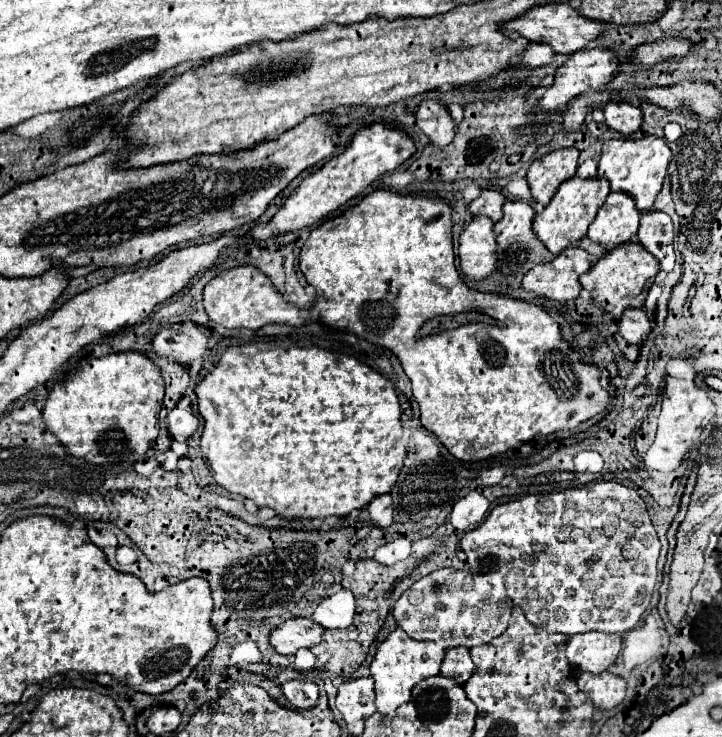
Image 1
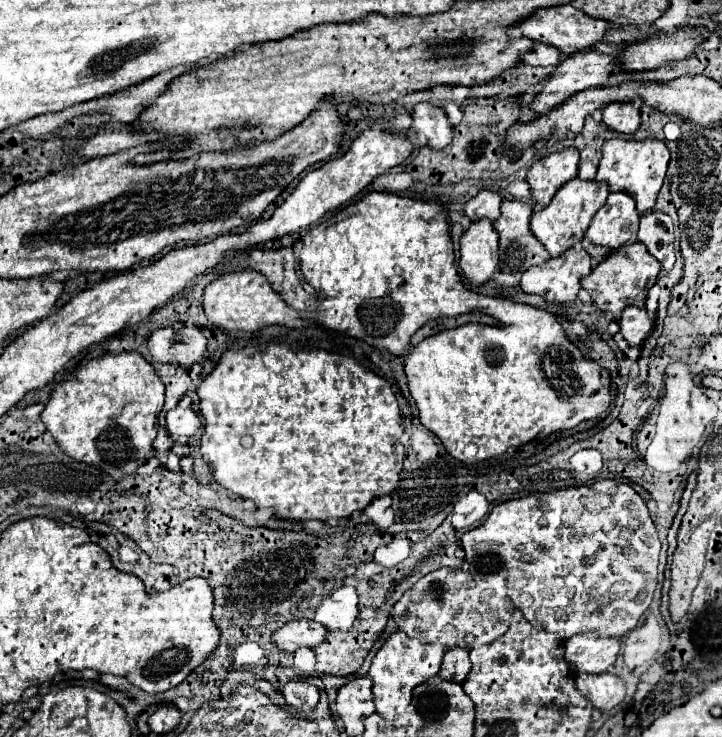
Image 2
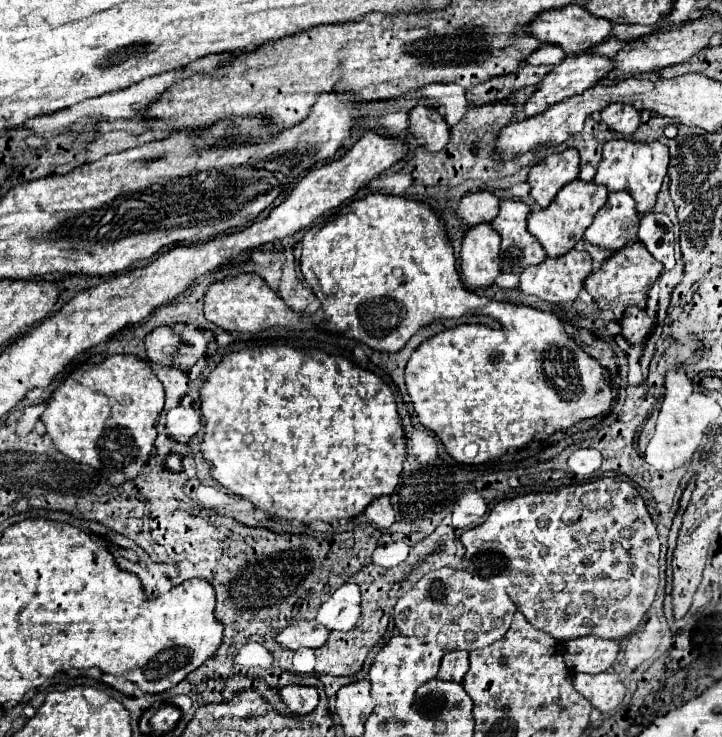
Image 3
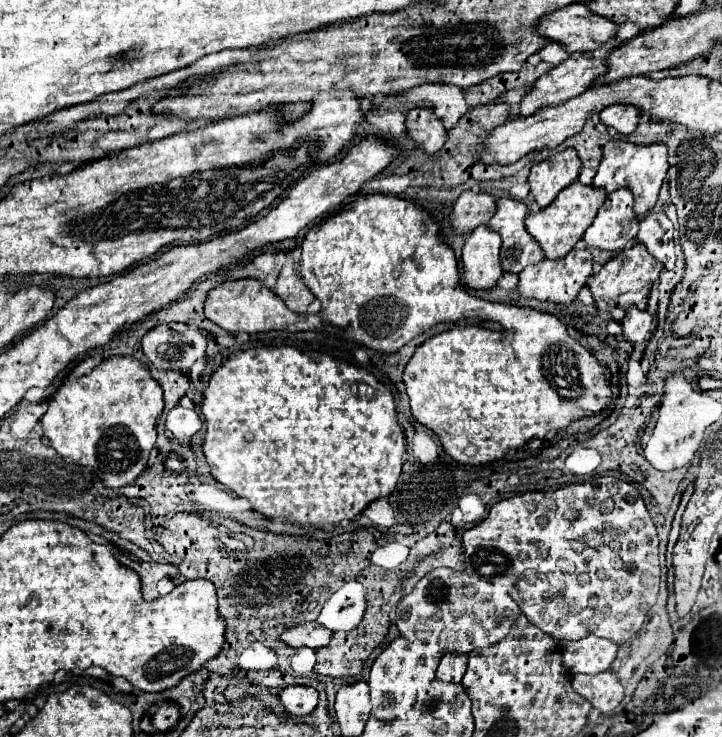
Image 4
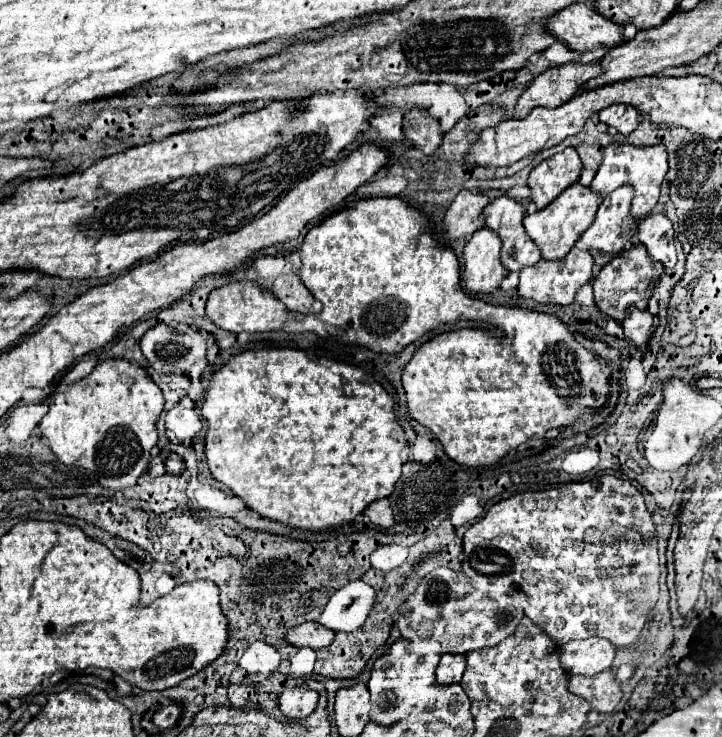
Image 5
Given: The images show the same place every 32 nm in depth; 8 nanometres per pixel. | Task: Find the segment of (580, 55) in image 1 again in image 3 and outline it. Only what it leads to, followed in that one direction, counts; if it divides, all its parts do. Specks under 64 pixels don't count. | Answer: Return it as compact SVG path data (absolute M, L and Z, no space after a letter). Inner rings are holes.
M578 54L578 56L568 56L564 58L552 72L548 72L536 92L524 102L524 114L526 116L534 116L536 112L542 112L544 108L552 106L552 104L558 104L558 102L564 102L580 92L584 92L586 88L592 88L594 84L598 84L602 78L608 76L608 72L612 70L612 62L610 58L606 56L594 56L594 54Z

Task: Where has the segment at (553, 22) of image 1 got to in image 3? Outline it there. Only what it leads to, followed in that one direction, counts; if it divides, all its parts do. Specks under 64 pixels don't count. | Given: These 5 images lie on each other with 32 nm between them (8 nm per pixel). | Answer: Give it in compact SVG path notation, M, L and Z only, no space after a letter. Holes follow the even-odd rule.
M568 4L568 6L556 8L556 10L550 10L550 12L538 16L526 28L526 32L534 34L542 42L558 44L566 54L578 54L578 52L592 52L592 48L596 48L598 44L606 42L612 36L612 32L614 32L614 24L608 22L608 20L604 20L604 18L592 16L584 6Z

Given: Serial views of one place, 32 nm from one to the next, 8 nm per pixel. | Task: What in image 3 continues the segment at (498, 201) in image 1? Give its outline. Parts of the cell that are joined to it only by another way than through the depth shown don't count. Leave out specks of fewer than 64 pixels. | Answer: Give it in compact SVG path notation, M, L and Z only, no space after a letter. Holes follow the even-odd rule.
M486 190L466 192L456 208L456 218L462 226L472 228L480 222L492 222L498 212L498 198Z

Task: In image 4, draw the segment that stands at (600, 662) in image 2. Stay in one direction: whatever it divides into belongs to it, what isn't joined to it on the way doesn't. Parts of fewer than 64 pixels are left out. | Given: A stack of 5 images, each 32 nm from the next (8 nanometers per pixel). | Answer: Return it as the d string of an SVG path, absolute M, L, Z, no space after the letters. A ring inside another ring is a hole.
M588 636L566 642L562 648L562 664L570 674L600 674L610 670L618 646L610 640Z

